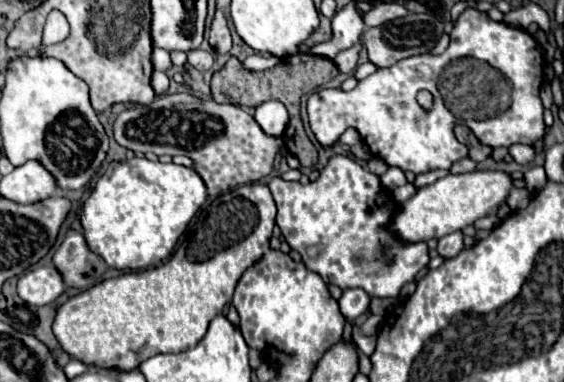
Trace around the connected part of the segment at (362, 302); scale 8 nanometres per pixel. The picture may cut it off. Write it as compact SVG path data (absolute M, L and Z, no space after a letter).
M361 288L343 290L343 296L339 298L339 308L347 320L355 320L369 308L369 296Z

